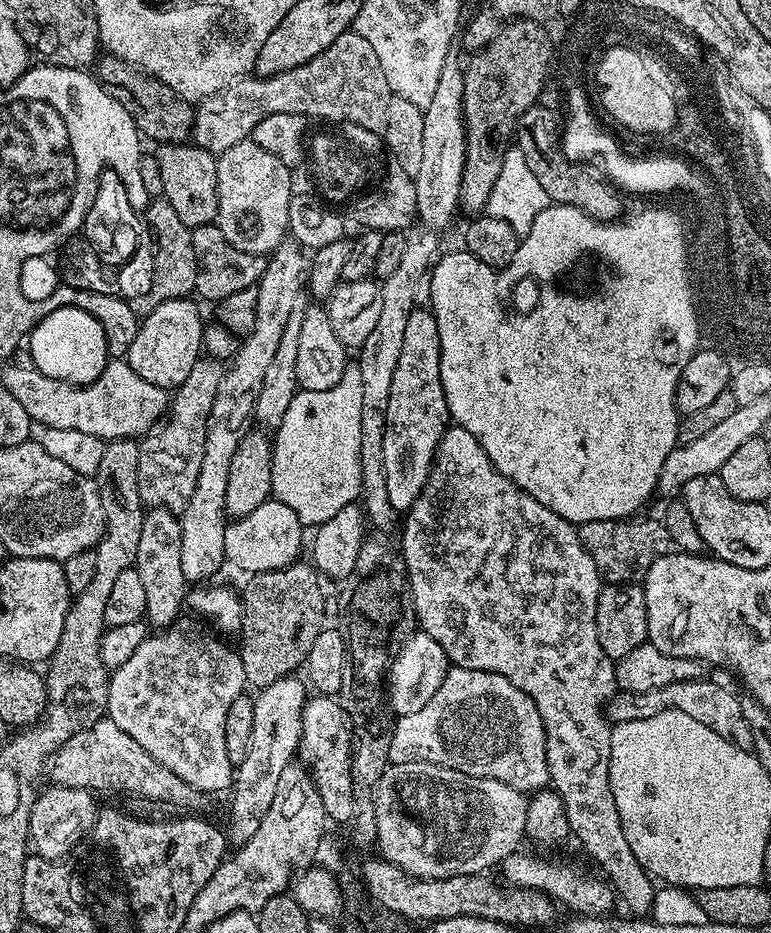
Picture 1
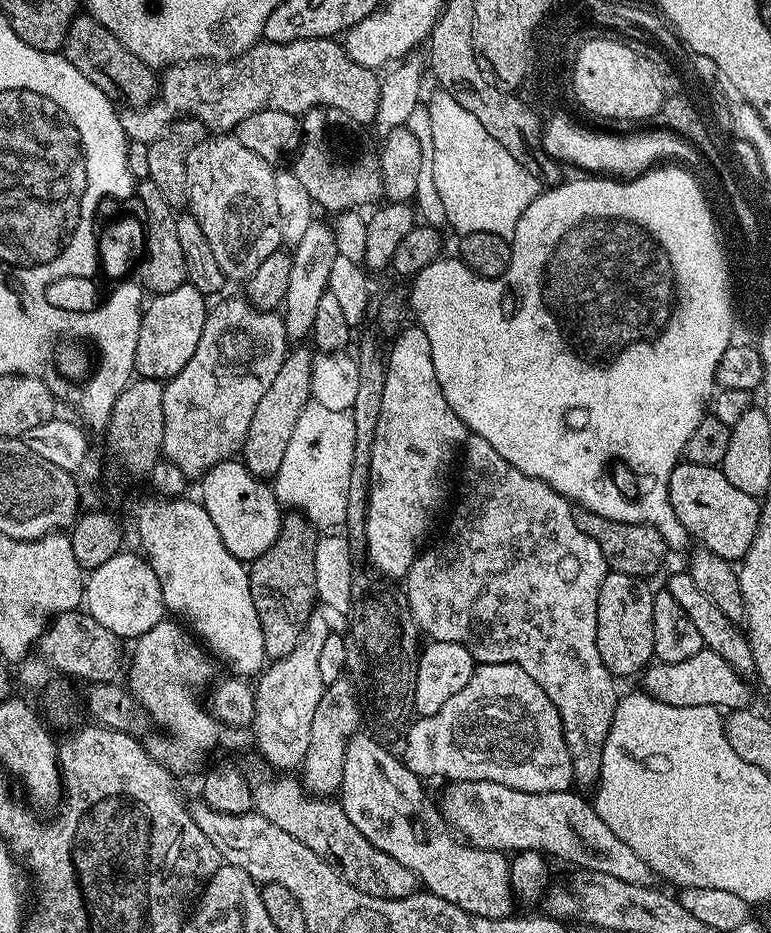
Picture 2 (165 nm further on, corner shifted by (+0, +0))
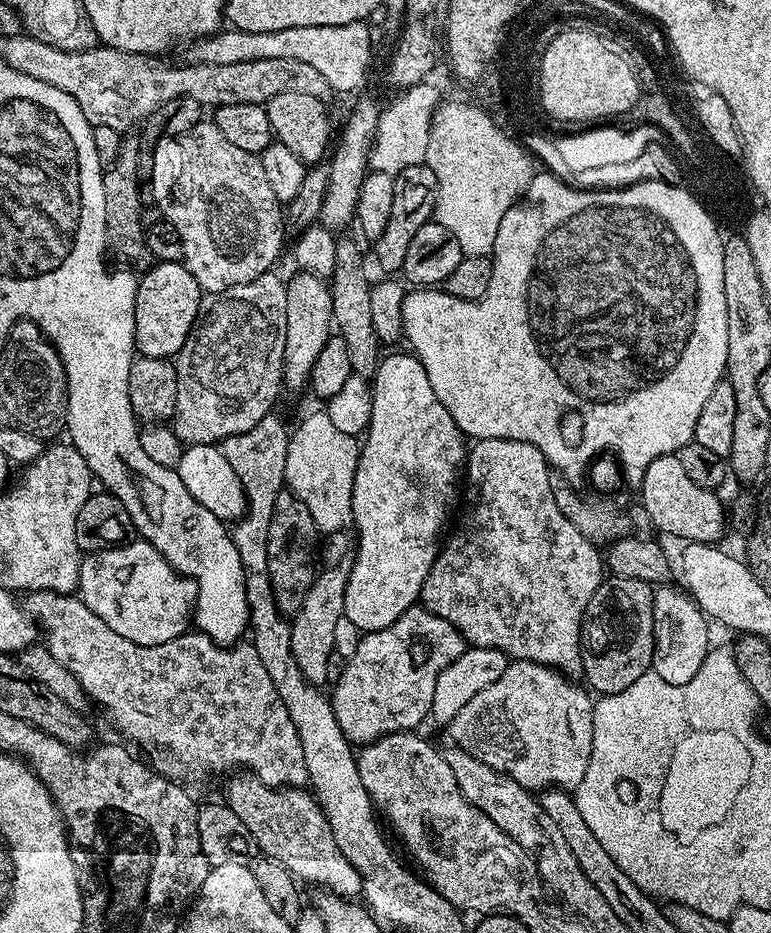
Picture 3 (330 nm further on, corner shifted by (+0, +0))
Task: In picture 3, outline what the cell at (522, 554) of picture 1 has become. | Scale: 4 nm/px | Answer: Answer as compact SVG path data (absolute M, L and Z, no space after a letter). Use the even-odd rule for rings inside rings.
M506 438L476 440L473 445L473 448L471 445L466 452L468 505L464 508L464 517L461 518L456 533L452 537L451 535L447 537L446 543L436 556L434 566L430 566L430 574L426 574L426 582L420 591L419 603L456 627L471 647L493 648L504 652L512 660L538 662L547 668L555 668L569 678L579 677L584 671L584 663L580 657L580 627L584 621L584 611L590 598L594 598L594 590L598 590L601 580L606 576L606 565L602 559L601 549L584 537L574 526L574 522L570 522L570 518L562 514L562 510L558 510L554 503L554 490L550 490L550 478L553 473L550 471L548 459L544 457L542 450L538 450L538 446Z

